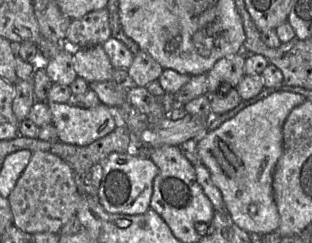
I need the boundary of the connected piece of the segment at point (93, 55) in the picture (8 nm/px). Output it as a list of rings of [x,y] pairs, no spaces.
[[[102,45],[71,49],[73,65],[78,77],[83,78],[87,83],[112,80],[114,68]]]

